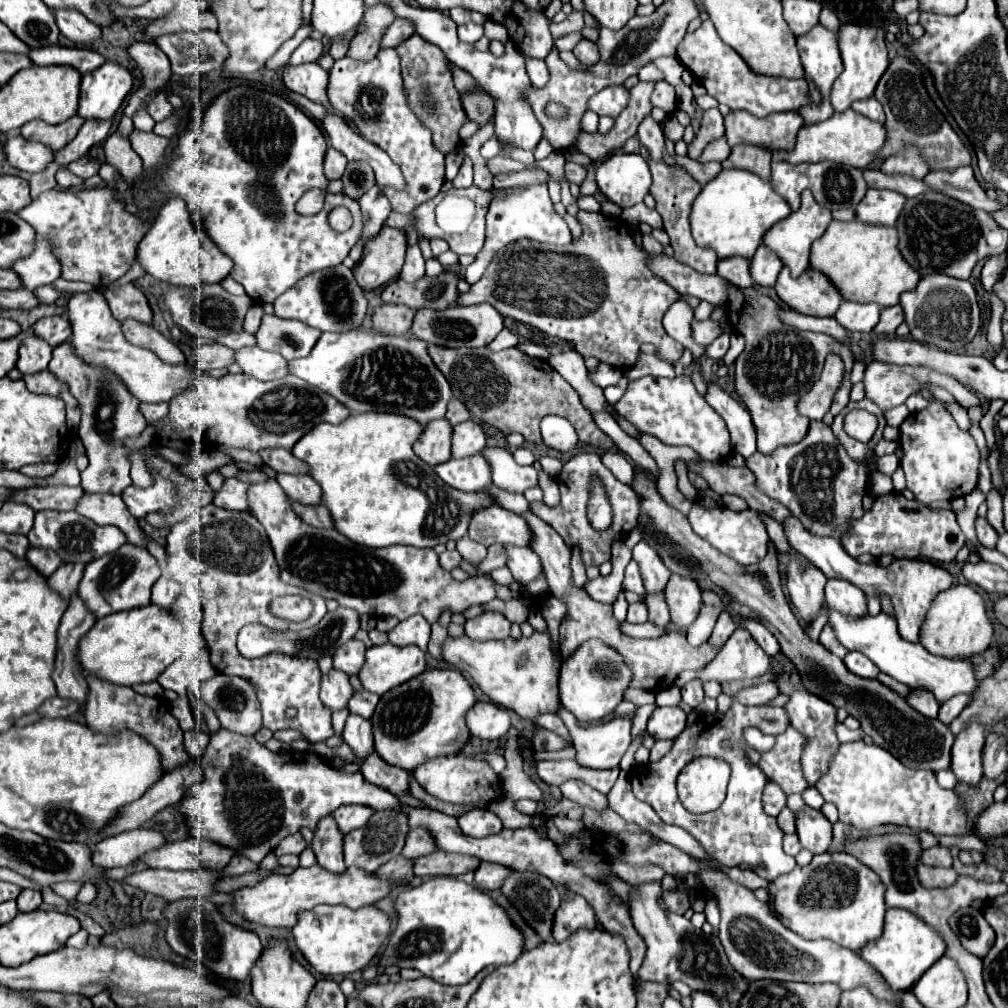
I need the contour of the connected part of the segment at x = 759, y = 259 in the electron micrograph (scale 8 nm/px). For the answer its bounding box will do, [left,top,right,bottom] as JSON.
[751,246,783,286]

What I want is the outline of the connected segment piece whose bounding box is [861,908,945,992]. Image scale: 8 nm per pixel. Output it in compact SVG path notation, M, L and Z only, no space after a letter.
M891 908L885 912L885 926L883 926L883 936L875 942L869 942L861 950L861 958L873 968L877 968L887 984L891 986L893 992L907 992L913 988L913 984L923 976L925 970L929 970L941 956L945 954L945 942L933 928L927 928L923 920L913 918L911 912Z

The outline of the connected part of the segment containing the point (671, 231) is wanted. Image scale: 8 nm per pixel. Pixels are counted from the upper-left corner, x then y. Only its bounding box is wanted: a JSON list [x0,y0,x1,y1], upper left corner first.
[639,144,717,274]

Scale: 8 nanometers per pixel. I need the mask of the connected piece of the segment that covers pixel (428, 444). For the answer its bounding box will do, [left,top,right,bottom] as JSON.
[413,418,453,466]

